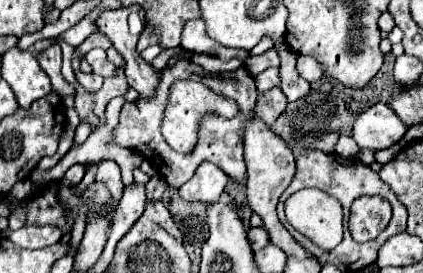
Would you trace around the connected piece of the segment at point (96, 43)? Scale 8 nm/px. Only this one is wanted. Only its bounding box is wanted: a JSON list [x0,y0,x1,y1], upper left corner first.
[78,32,112,57]

